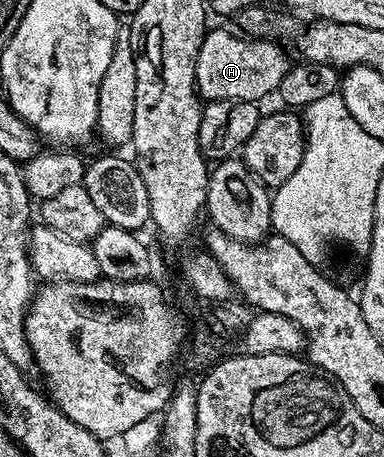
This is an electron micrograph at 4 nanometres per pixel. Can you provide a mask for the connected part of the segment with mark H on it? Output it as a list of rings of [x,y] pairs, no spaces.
[[[216,28],[207,33],[198,50],[196,59],[196,90],[201,101],[209,100],[255,100],[263,101],[263,96],[268,96],[277,91],[282,78],[288,72],[290,59],[279,48],[277,41],[272,38],[245,38],[235,31],[227,32],[224,28]]]

